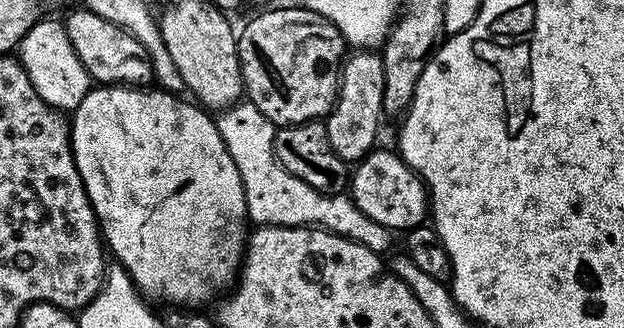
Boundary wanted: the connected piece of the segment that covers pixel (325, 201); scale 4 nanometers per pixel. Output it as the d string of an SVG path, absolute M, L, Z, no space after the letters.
M244 99L235 105L227 106L215 118L218 131L234 159L240 172L244 188L244 208L249 222L256 221L261 225L285 225L286 227L319 227L329 233L337 233L349 237L351 241L371 242L376 233L374 248L377 253L384 255L392 245L393 230L384 225L374 224L364 212L352 201L351 196L344 193L319 193L310 187L298 175L290 175L286 167L276 158L274 139L277 125L270 123L258 107Z

